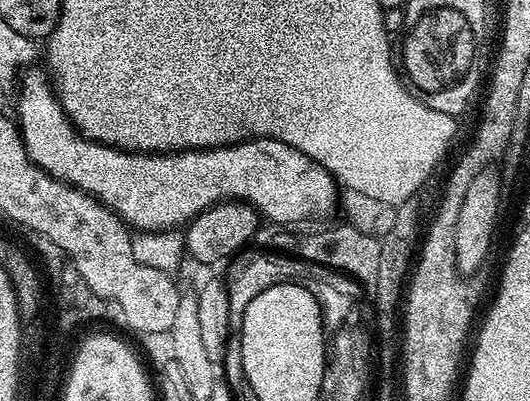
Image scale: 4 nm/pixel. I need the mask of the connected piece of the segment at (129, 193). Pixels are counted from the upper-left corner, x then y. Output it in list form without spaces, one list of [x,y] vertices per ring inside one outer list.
[[[27,68],[22,71],[23,87],[19,90],[19,118],[17,117],[19,133],[23,135],[23,144],[31,162],[57,180],[91,194],[136,231],[162,232],[186,227],[201,211],[228,200],[254,206],[271,224],[303,224],[306,223],[303,222],[306,218],[323,218],[335,210],[335,177],[321,164],[305,156],[302,150],[281,140],[248,138],[246,142],[234,142],[232,146],[174,152],[132,152],[89,140],[71,125],[71,119],[55,97],[48,71],[43,68],[35,69]]]

